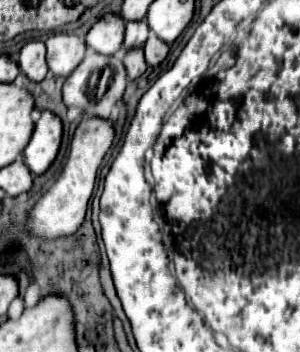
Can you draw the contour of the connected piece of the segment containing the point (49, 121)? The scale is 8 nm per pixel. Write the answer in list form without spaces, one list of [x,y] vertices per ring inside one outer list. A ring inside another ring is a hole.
[[[42,111],[42,117],[36,121],[34,135],[28,147],[22,153],[24,163],[34,175],[42,175],[58,155],[62,143],[62,121],[52,111]]]

